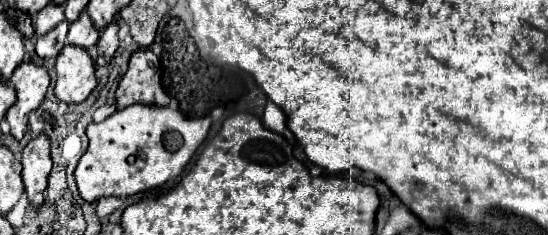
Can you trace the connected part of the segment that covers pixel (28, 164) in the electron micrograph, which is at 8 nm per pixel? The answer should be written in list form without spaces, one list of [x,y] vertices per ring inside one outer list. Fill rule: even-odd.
[[[42,134],[30,140],[22,152],[22,180],[32,208],[44,204],[44,190],[48,186],[50,170],[52,170],[50,140]]]

